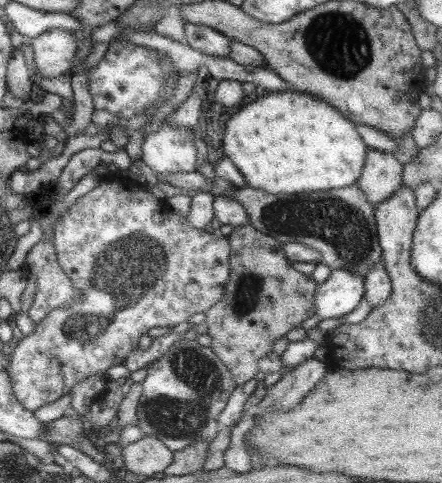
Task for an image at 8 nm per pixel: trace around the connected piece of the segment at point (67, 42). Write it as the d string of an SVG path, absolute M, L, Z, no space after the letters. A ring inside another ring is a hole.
M51 29L31 38L33 61L43 78L54 79L69 71L76 51L76 40L69 32Z

